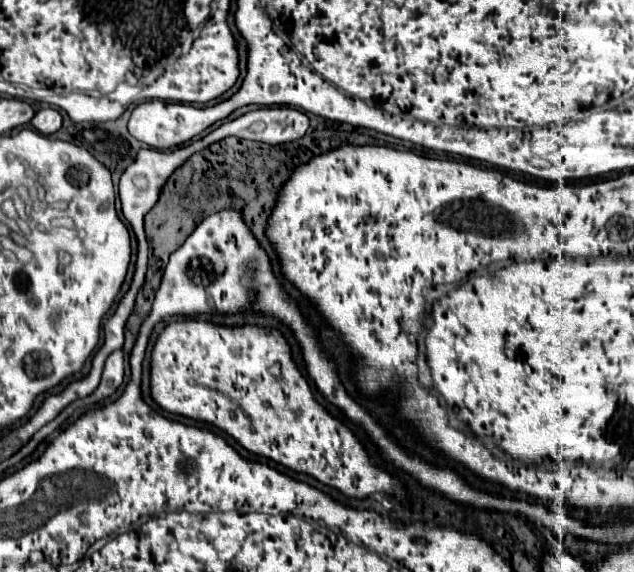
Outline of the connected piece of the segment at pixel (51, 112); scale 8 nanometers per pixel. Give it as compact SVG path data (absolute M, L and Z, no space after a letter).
M41 108L31 120L31 124L43 134L57 132L61 128L61 122L63 122L63 118L55 108Z

